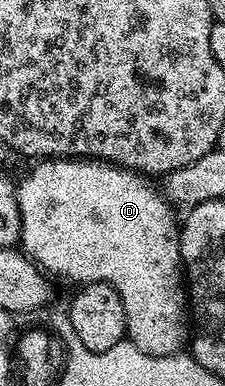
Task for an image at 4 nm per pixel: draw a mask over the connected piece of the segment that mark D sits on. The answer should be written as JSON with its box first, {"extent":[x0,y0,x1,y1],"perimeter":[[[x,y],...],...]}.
{"extent":[17,158,189,356],"perimeter":[[[43,158],[27,177],[17,184],[19,193],[19,213],[21,214],[21,230],[19,231],[19,244],[22,251],[34,264],[39,265],[48,277],[56,281],[68,280],[74,286],[96,284],[105,282],[112,284],[121,294],[121,302],[125,302],[125,318],[127,319],[126,339],[132,340],[137,350],[145,350],[145,354],[154,356],[173,356],[182,353],[189,344],[189,293],[185,283],[183,259],[179,249],[180,221],[175,220],[176,209],[170,200],[163,195],[158,187],[150,184],[148,177],[132,168],[121,168],[118,164],[108,163],[106,160],[92,160],[90,158]]]}

